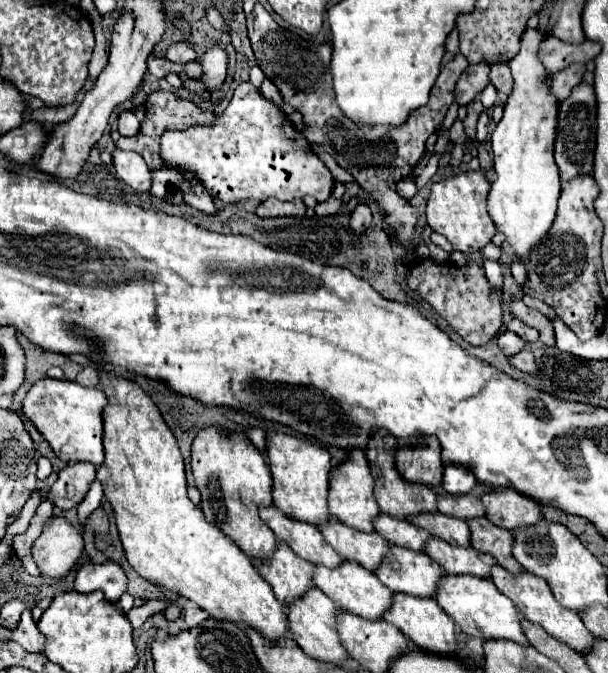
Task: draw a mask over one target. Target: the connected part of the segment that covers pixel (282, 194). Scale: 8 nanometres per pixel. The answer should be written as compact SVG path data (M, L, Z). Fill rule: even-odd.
M243 81L235 89L227 109L217 115L213 125L165 131L159 149L167 167L191 173L205 185L213 199L223 203L245 199L265 201L269 197L291 201L297 197L303 199L305 195L311 195L317 201L327 201L333 189L331 171L313 153L305 135L297 131L289 117L251 81Z

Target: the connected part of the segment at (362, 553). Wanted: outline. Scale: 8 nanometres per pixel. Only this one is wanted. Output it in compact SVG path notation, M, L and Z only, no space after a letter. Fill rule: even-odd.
M329 519L319 531L345 561L355 561L367 571L377 571L389 551L389 543L379 533L361 533L335 519Z

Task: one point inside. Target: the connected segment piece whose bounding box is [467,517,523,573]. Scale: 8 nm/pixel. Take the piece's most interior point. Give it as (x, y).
(485, 537)

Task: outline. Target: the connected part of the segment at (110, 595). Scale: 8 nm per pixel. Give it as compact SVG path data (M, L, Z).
M113 561L103 563L103 565L87 563L77 571L75 591L77 593L103 591L109 603L117 603L119 597L127 591L127 577L123 569Z

